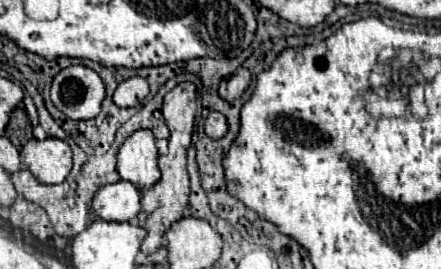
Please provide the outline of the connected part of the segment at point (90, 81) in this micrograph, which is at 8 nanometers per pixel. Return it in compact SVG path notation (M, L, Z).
M76 64L54 76L50 98L68 118L90 120L100 112L102 100L106 98L106 86L98 72Z

